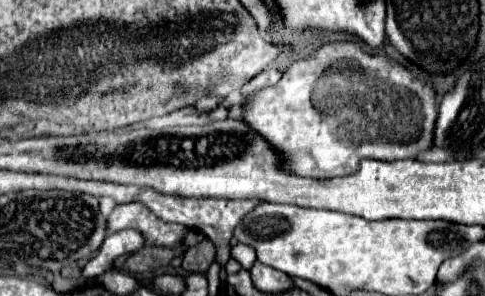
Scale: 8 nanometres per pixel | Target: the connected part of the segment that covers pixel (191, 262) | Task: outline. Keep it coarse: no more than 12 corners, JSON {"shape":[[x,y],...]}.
{"shape":[[204,239],[190,247],[182,271],[208,273],[214,261],[214,245]]}

